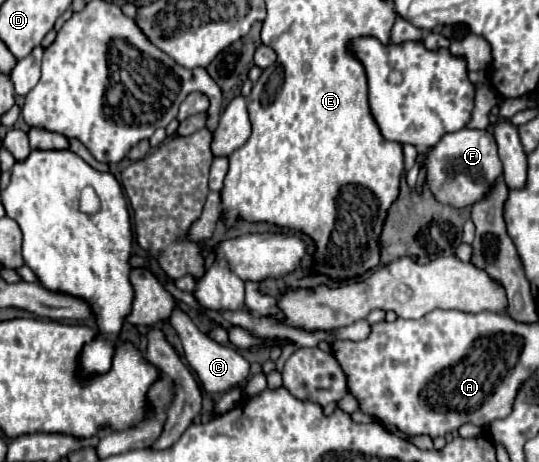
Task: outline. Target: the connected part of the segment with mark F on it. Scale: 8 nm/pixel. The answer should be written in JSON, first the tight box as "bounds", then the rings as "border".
{"bounds":[428,129,502,207],"border":[[[460,129],[456,133],[444,135],[432,149],[428,157],[428,185],[434,197],[442,203],[454,207],[466,207],[480,201],[496,177],[502,173],[502,163],[496,153],[496,143],[490,131],[476,131],[476,129]]]}

